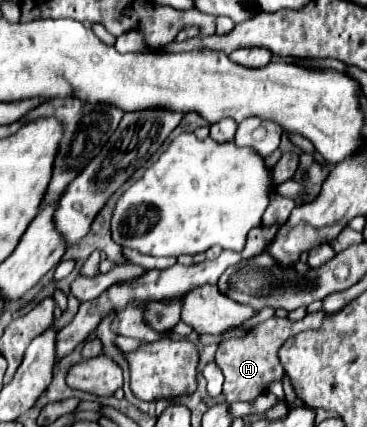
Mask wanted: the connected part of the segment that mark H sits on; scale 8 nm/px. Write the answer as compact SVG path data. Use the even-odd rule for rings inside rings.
M314 312L304 316L298 322L290 322L288 318L270 318L262 324L258 324L248 336L244 338L234 338L228 342L222 342L218 352L216 352L216 364L224 372L224 386L222 394L226 402L240 402L240 400L254 400L260 392L266 390L266 386L274 380L284 378L284 368L278 362L278 348L298 332L310 330L310 328L320 328L324 314Z

